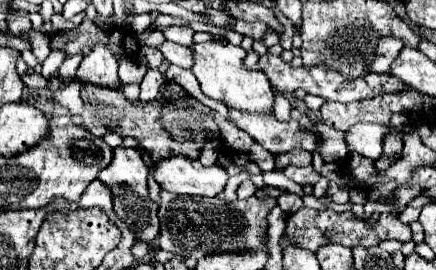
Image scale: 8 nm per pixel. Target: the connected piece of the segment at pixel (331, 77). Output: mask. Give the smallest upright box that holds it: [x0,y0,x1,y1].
[259,54,411,102]

